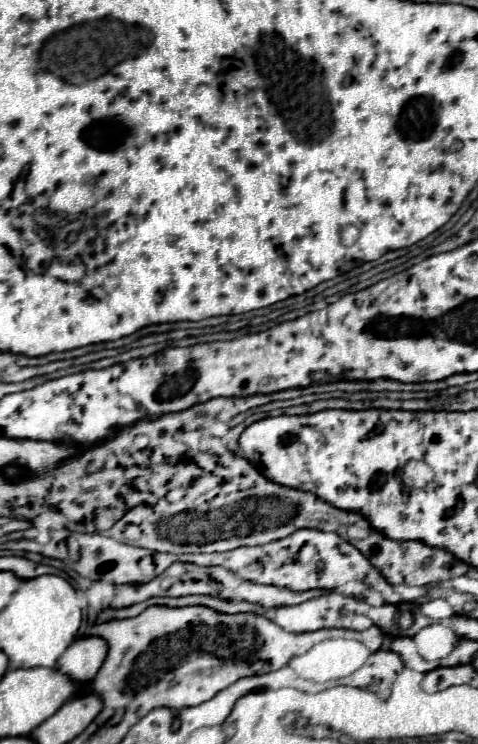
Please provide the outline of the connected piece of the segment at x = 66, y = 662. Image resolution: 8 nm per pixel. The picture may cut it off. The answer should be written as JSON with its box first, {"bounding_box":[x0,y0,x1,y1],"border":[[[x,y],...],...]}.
{"bounding_box":[57,638,107,684],"border":[[[77,638],[57,660],[57,670],[63,670],[75,684],[91,682],[107,656],[103,638]]]}

